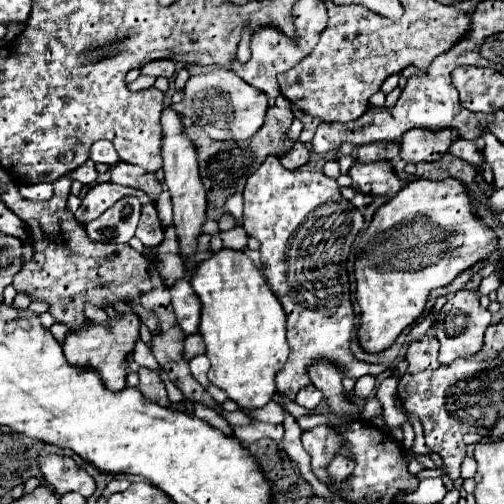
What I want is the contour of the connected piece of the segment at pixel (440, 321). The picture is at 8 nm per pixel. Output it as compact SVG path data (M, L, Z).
M463 287L461 291L457 291L437 313L435 319L435 337L441 343L441 351L439 351L439 361L441 363L449 363L455 361L461 355L469 355L469 353L477 353L483 347L483 335L485 329L491 325L491 313L479 305L479 293L471 291L467 287Z

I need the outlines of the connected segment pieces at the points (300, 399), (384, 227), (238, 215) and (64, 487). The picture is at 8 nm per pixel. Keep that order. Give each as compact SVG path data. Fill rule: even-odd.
M307 385L305 389L301 389L299 393L297 393L297 403L299 405L303 405L303 407L307 407L307 409L315 409L319 403L321 403L321 399L323 399L323 393L315 387L315 385Z
M415 179L389 203L375 211L359 247L359 257L355 261L355 295L361 307L357 339L363 351L379 353L391 347L399 333L421 317L429 291L449 285L461 271L489 257L497 249L497 239L493 231L475 215L473 205L467 199L467 191L459 181ZM429 225L447 231L445 253L441 259L437 255L433 265L423 265L411 273L409 247L415 245L415 241L421 241L419 233L429 233ZM377 233L391 233L391 237L373 237Z
M235 193L229 197L225 202L225 207L228 212L236 219L237 226L242 226L242 216L243 216L243 197L240 193Z
M45 455L45 457L39 457L39 467L45 481L53 487L57 495L77 491L83 497L91 497L95 493L97 485L93 477L85 469L79 469L79 465L71 457Z

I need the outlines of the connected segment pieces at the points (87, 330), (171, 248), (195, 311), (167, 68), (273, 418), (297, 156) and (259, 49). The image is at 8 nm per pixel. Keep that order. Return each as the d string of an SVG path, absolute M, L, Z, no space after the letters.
M117 313L117 317L111 317L107 325L89 323L81 329L75 329L73 333L67 333L63 341L63 351L71 365L93 367L111 391L121 391L127 385L125 381L129 365L127 357L133 353L137 341L139 341L139 317L135 313Z
M173 225L165 231L165 239L163 239L163 243L157 247L157 251L159 251L159 253L179 253L179 241L177 241L177 237L175 237Z
M187 279L177 281L169 291L173 297L173 309L181 329L187 335L195 335L199 331L199 319L201 319L201 301L197 293L193 293L193 287L189 285Z
M151 61L151 63L141 67L141 75L173 77L175 75L175 63L173 61Z
M271 401L269 407L257 409L257 413L253 413L253 417L257 421L263 421L263 423L283 423L283 409L279 403Z
M295 141L295 145L293 145L293 149L287 153L287 155L283 155L281 159L279 159L287 169L299 169L299 167L303 167L307 161L309 161L309 149L301 143L301 141Z
M265 27L265 29L259 29L259 33L255 33L253 39L251 39L251 59L249 59L249 63L241 65L239 61L235 61L233 71L239 73L239 77L243 81L253 85L255 89L265 93L267 97L277 97L281 93L279 83L277 83L277 75L295 67L305 55L309 55L309 53L305 49L301 49L295 39L285 37L283 33L279 33L273 27Z

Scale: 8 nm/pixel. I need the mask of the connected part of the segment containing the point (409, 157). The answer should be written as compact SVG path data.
M409 129L401 135L401 159L407 163L425 163L437 161L447 153L453 141L451 129Z

